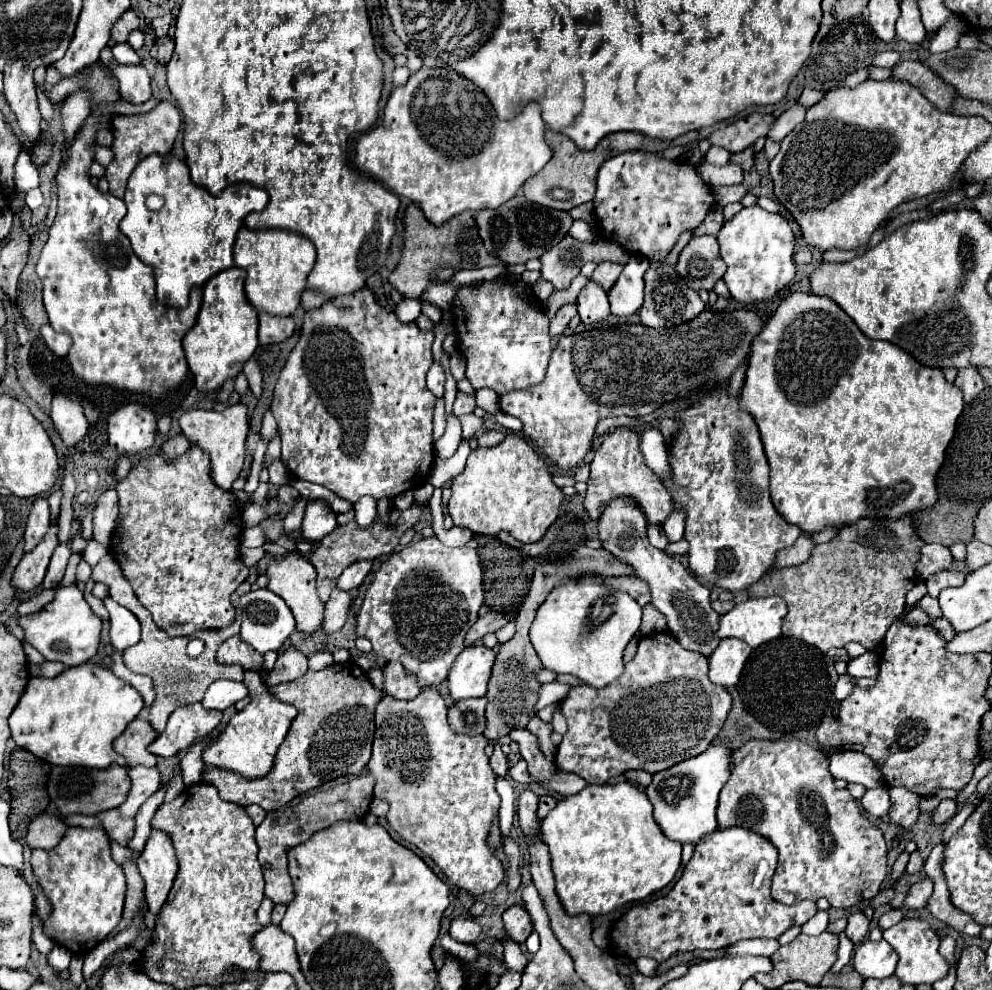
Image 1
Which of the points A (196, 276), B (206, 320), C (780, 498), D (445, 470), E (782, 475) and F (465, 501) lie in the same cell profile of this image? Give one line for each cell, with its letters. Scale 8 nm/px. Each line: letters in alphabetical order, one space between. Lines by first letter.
A
B
C E
D
F

